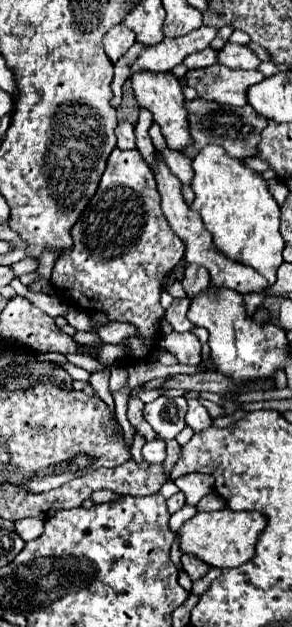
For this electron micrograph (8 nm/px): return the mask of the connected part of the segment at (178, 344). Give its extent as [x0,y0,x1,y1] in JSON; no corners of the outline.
[159,333,201,365]

